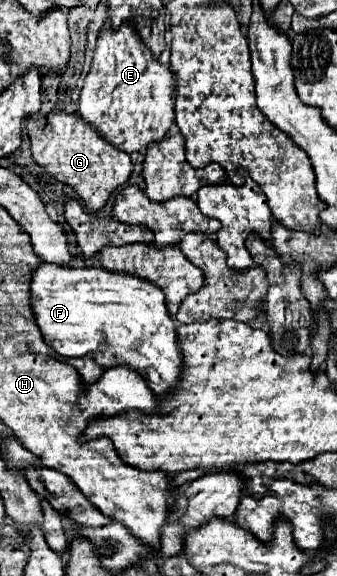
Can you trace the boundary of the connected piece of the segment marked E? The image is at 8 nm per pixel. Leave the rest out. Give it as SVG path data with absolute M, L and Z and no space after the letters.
M122 23L118 29L104 27L98 35L90 73L84 79L84 87L78 101L78 113L84 121L88 121L92 127L98 129L98 133L108 139L114 147L136 153L144 151L152 141L160 141L166 137L174 123L174 97L176 97L176 77L174 71L164 65L162 61L156 61L150 53L150 49L144 45L142 39L138 39L138 31L134 29L134 23Z

